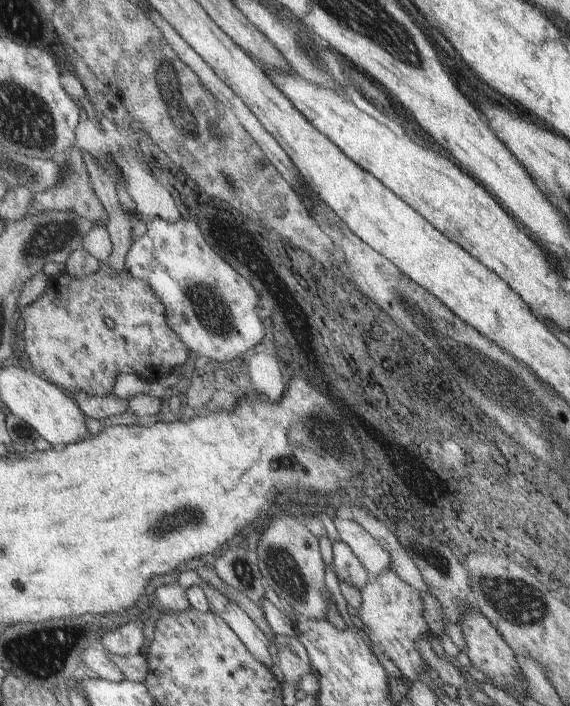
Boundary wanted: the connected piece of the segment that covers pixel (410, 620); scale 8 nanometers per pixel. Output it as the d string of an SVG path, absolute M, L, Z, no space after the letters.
M391 570L373 578L361 590L362 608L358 617L362 620L364 632L380 650L384 651L410 682L416 680L420 668L426 670L425 661L414 648L416 638L428 638L432 626L428 626L428 614L424 614L424 592L412 588Z

